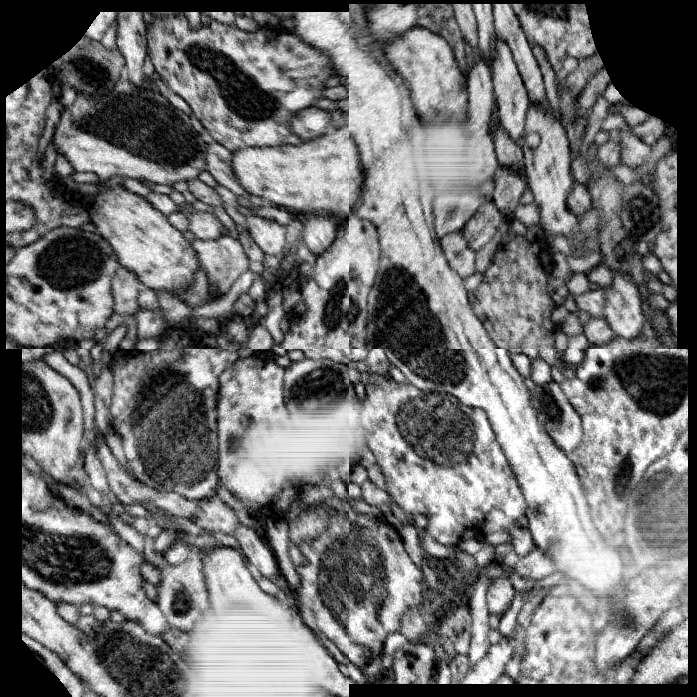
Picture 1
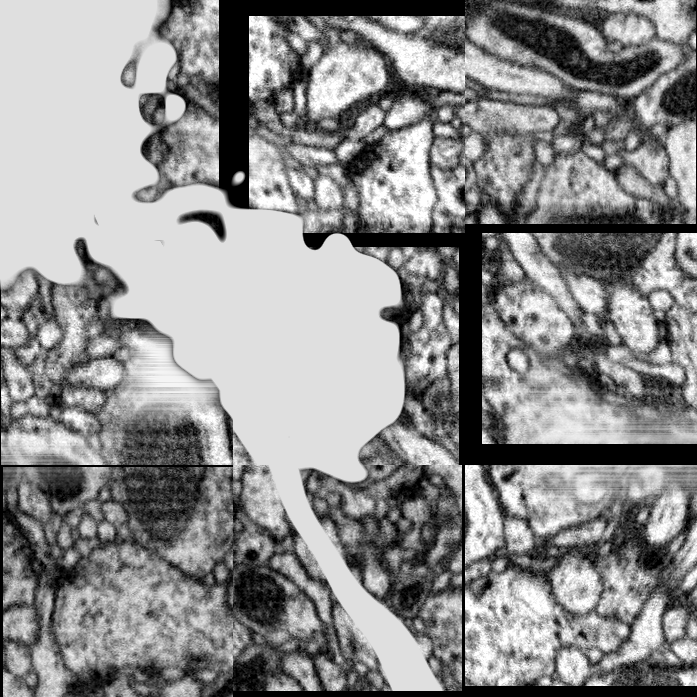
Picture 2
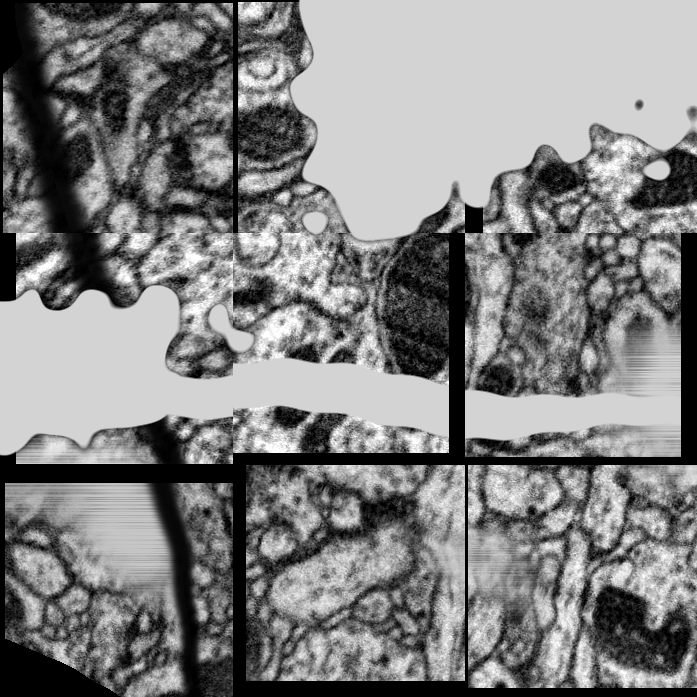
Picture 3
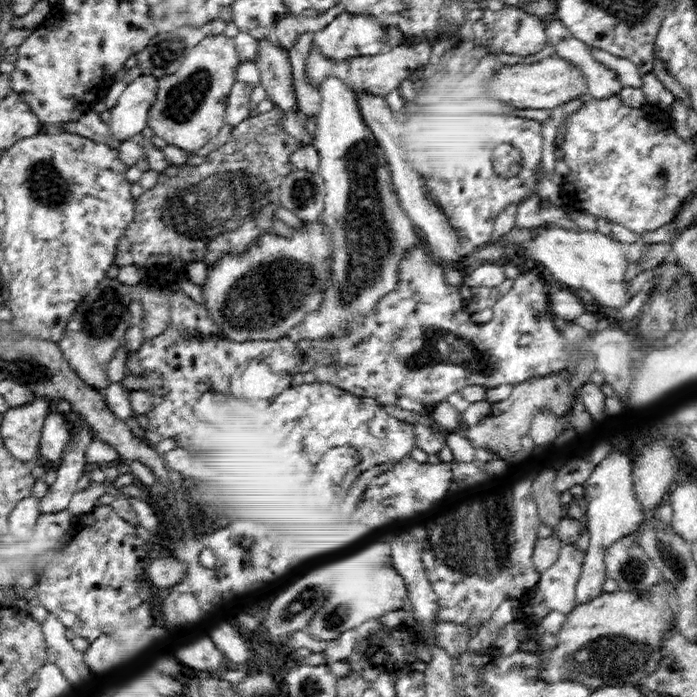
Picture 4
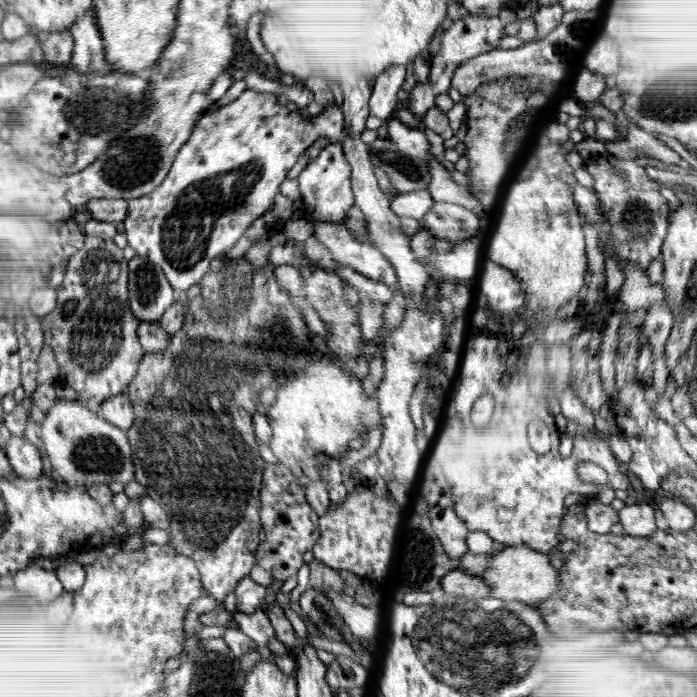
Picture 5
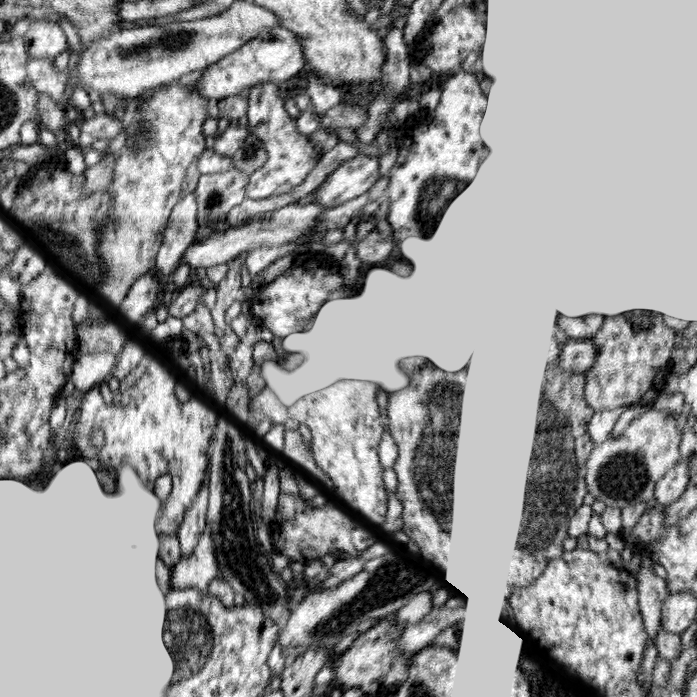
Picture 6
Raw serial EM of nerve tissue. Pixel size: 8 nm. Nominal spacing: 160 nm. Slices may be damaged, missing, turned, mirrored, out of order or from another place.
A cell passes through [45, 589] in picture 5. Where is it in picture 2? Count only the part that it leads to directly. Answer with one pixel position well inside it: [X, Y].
[20, 624]

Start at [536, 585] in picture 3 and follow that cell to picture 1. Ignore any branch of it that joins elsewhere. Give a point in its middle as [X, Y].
[465, 17]

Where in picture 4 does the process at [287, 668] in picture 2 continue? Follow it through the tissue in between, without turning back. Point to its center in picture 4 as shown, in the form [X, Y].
[21, 429]

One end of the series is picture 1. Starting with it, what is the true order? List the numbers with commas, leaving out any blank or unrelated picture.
1, 3, 4, 2, 6, 5

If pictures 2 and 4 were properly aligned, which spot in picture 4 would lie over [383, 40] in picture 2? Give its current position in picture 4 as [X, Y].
[673, 310]

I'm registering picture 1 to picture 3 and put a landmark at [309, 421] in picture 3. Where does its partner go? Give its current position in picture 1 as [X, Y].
[336, 312]

